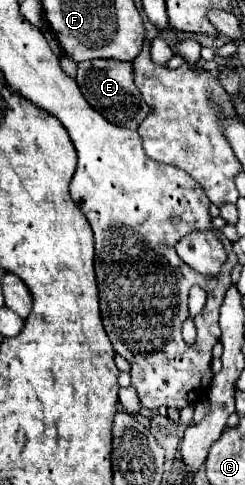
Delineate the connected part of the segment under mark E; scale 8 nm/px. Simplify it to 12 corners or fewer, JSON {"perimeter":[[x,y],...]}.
{"perimeter":[[78,63],[76,83],[110,123],[138,129],[148,115],[132,63]]}

